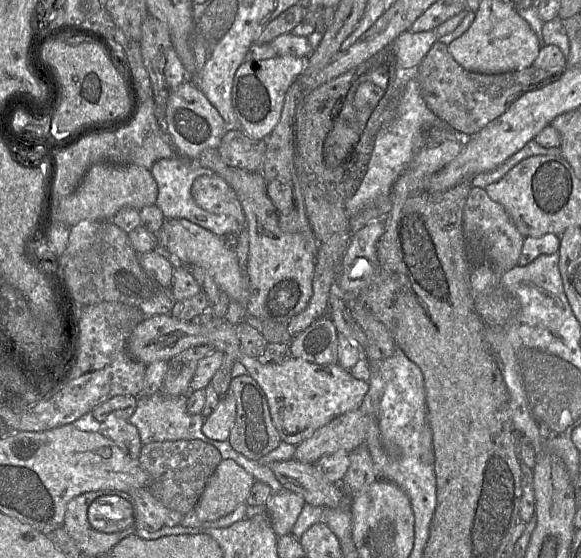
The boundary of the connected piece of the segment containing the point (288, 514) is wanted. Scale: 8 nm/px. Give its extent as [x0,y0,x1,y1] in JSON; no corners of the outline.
[266,490,304,536]

